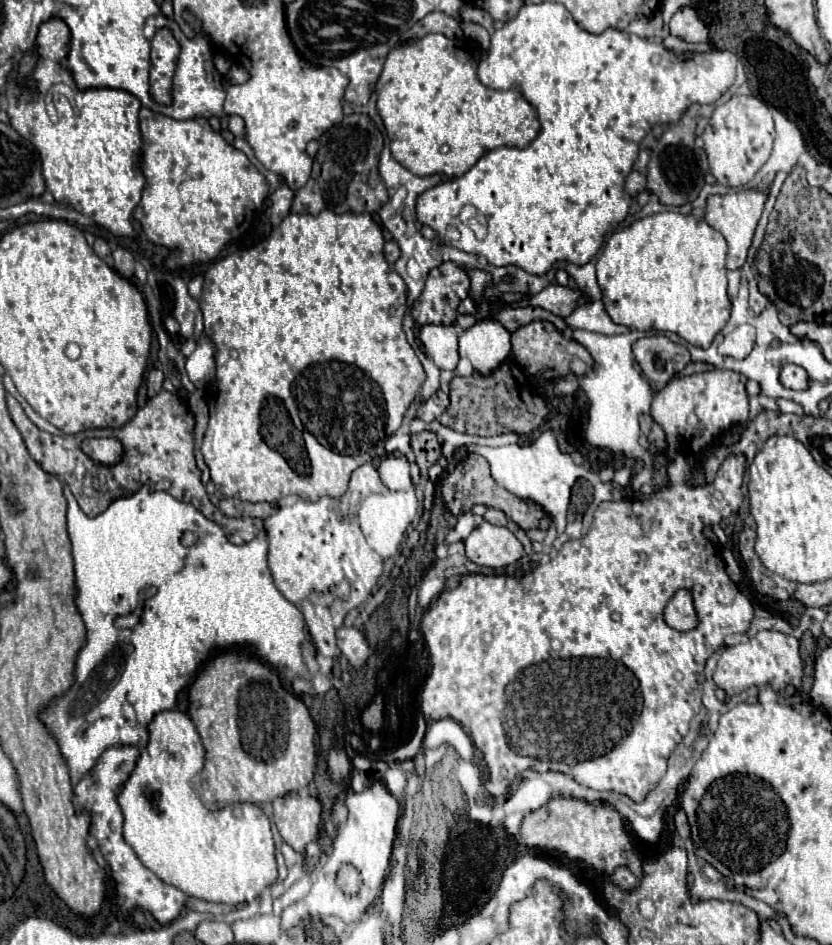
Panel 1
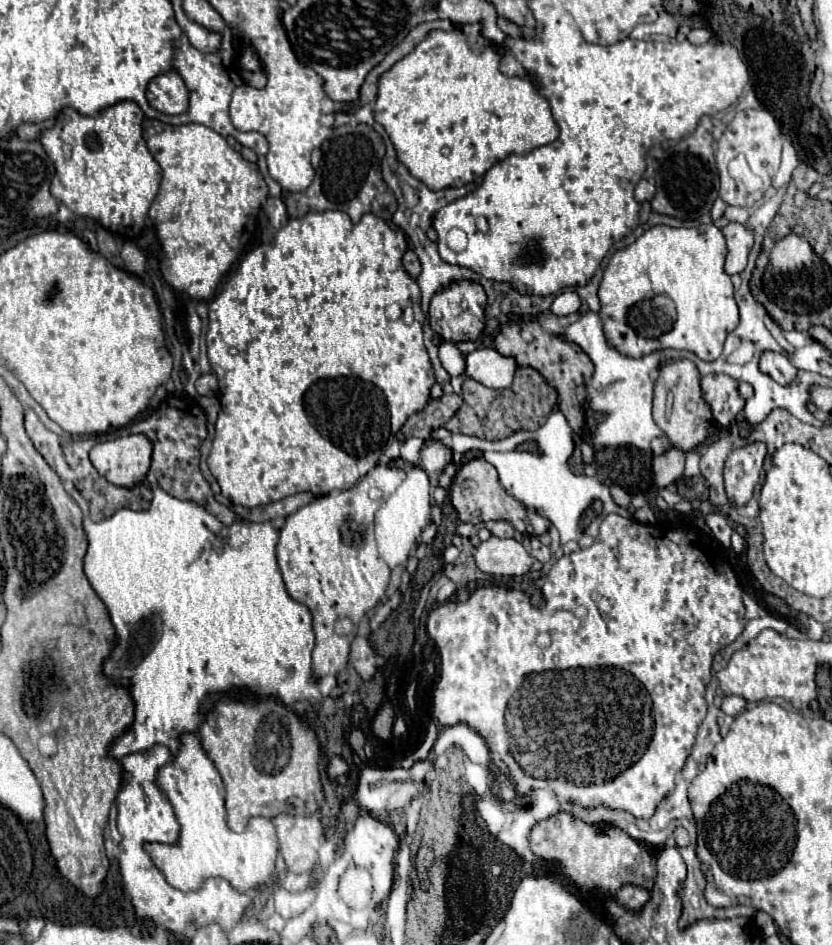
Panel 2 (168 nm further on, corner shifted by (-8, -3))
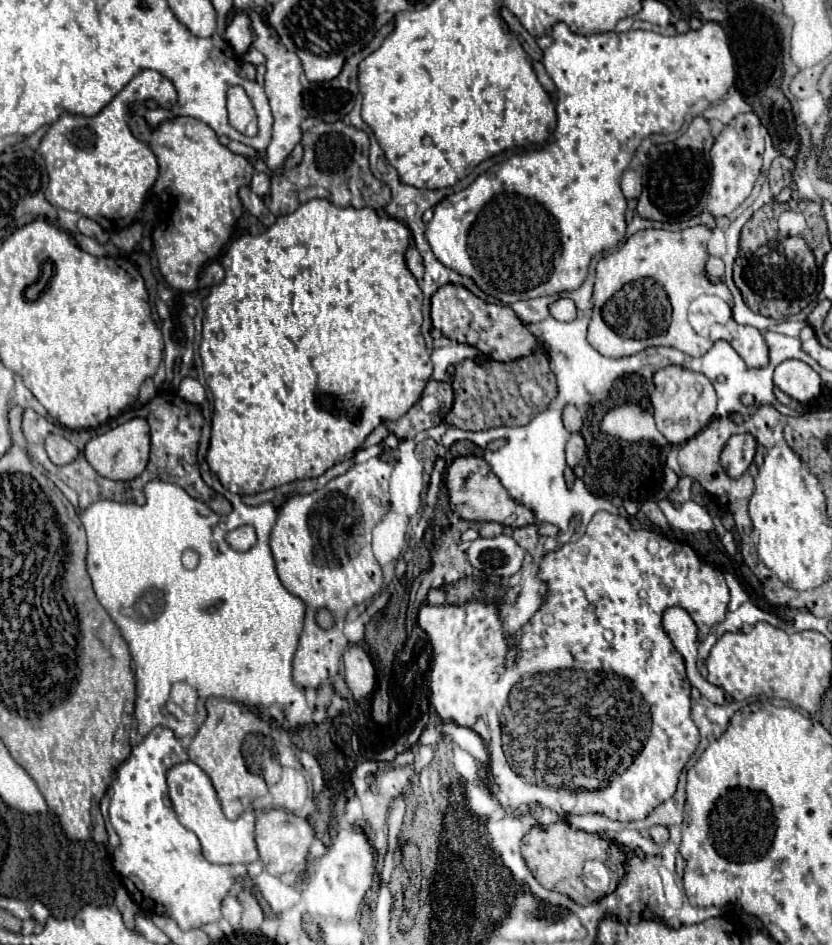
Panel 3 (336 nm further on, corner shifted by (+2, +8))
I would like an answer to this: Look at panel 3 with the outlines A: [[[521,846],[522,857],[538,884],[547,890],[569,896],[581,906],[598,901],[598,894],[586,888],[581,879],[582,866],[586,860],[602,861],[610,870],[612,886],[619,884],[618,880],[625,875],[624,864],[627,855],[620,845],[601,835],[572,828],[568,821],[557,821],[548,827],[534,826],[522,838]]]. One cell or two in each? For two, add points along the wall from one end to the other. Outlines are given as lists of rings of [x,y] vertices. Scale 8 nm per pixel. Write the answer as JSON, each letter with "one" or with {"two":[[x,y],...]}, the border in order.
{"A":"one"}

